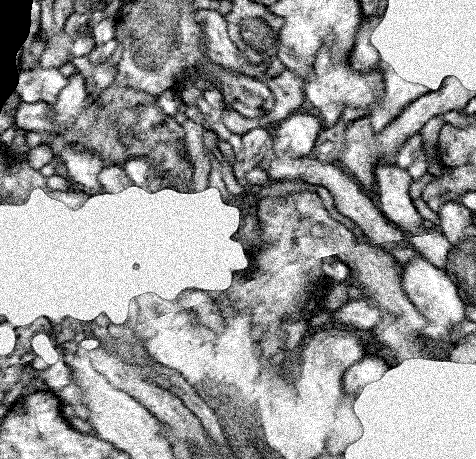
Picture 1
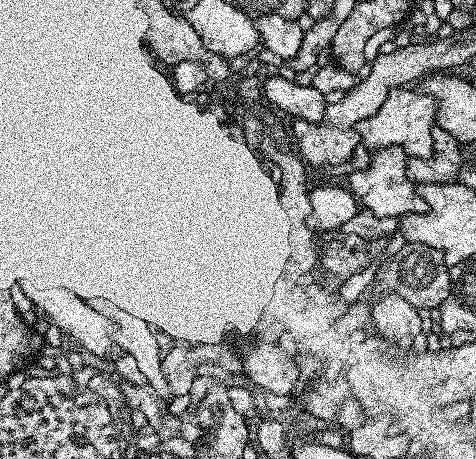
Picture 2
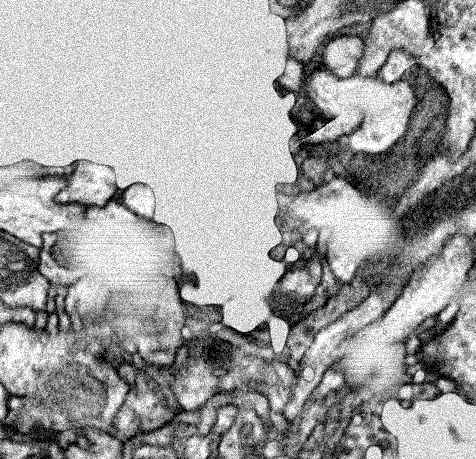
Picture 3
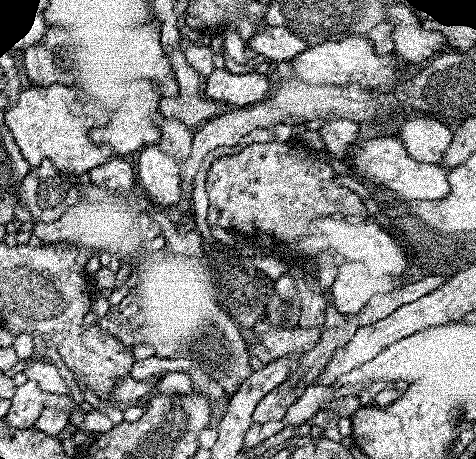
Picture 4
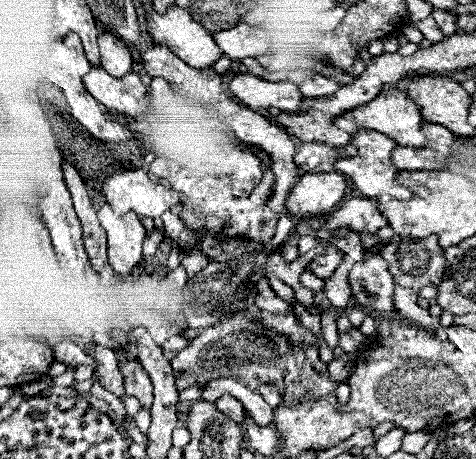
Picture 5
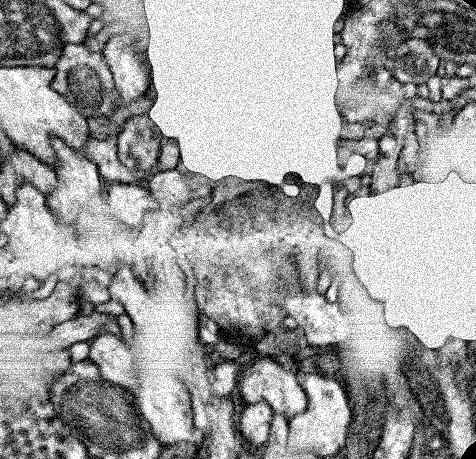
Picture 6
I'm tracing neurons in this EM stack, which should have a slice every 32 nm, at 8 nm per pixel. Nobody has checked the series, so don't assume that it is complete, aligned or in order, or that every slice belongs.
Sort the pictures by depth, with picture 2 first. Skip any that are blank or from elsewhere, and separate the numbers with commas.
2, 3, 6, 1, 5, 4

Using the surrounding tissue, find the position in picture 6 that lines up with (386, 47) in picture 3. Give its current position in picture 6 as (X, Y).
(282, 445)

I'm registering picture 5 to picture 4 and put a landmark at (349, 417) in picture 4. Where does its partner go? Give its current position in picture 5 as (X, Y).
(58, 360)

